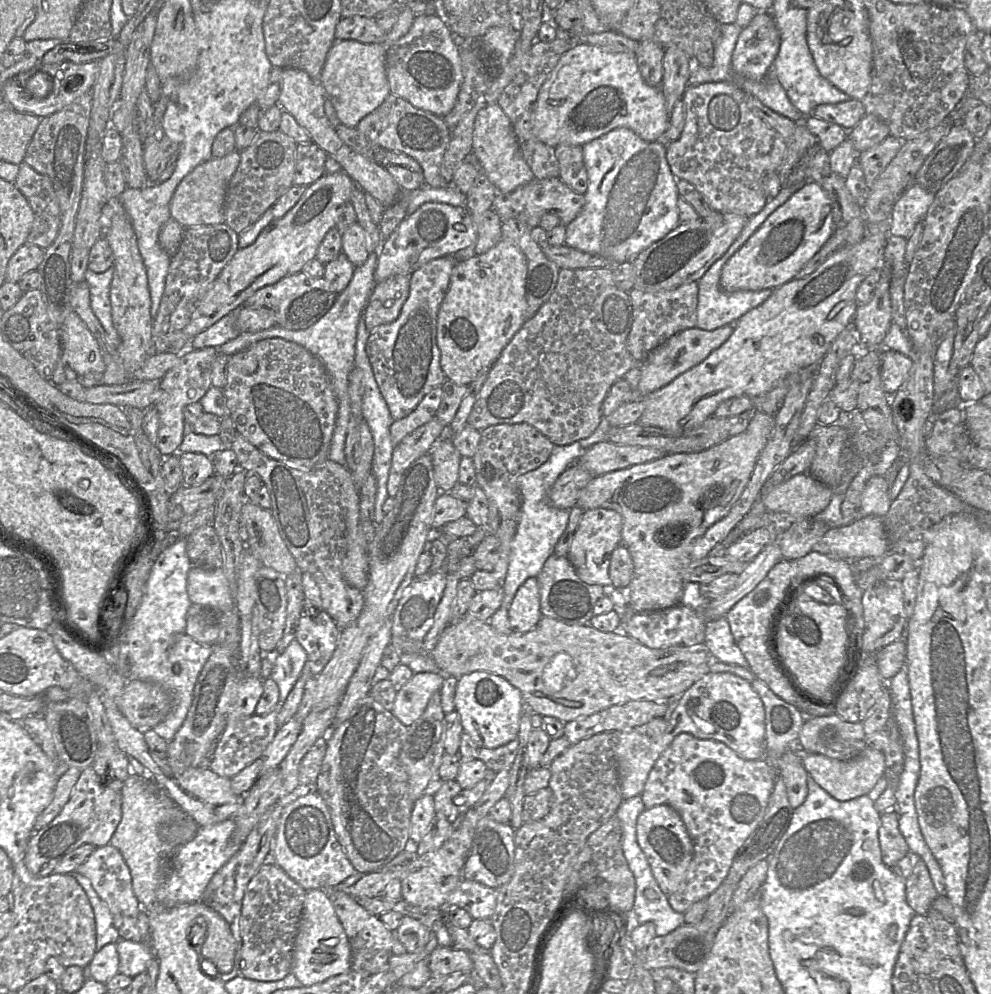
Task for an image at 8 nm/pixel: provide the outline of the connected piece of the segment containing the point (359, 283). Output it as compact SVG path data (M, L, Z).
M371 252L364 264L355 269L348 286L337 295L334 304L328 312L319 321L307 329L289 330L274 326L267 330L245 332L239 334L235 339L232 339L216 348L217 353L225 356L231 356L235 353L246 350L258 341L269 338L278 338L296 343L317 357L322 362L330 377L331 386L338 401L338 413L333 437L330 443L328 458L345 467L346 458L344 449L347 437L347 424L350 417L349 375L355 367L358 324L368 304L370 295L376 285L374 281L376 263L377 253Z

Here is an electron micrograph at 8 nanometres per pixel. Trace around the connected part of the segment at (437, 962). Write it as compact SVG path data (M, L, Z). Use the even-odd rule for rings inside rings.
M437 946L429 955L431 977L443 977L455 972L473 973L470 954L464 950Z

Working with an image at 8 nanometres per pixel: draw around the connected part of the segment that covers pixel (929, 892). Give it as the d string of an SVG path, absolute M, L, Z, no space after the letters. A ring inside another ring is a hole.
M916 860L910 876L906 879L906 900L918 915L926 915L934 900L939 896L925 862Z

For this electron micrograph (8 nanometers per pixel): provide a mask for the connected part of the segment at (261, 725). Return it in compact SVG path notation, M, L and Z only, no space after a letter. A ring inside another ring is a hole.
M278 708L268 714L258 715L255 713L252 716L228 722L212 751L211 759L208 762L209 768L219 776L231 779L259 759L279 729L277 713Z

